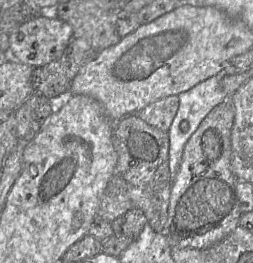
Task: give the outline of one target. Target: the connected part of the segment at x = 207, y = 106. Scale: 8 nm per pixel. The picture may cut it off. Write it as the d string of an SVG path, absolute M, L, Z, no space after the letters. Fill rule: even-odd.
M222 75L213 76L178 95L178 111L168 131L172 179L179 169L187 141L212 109L229 100L221 87L221 78Z

